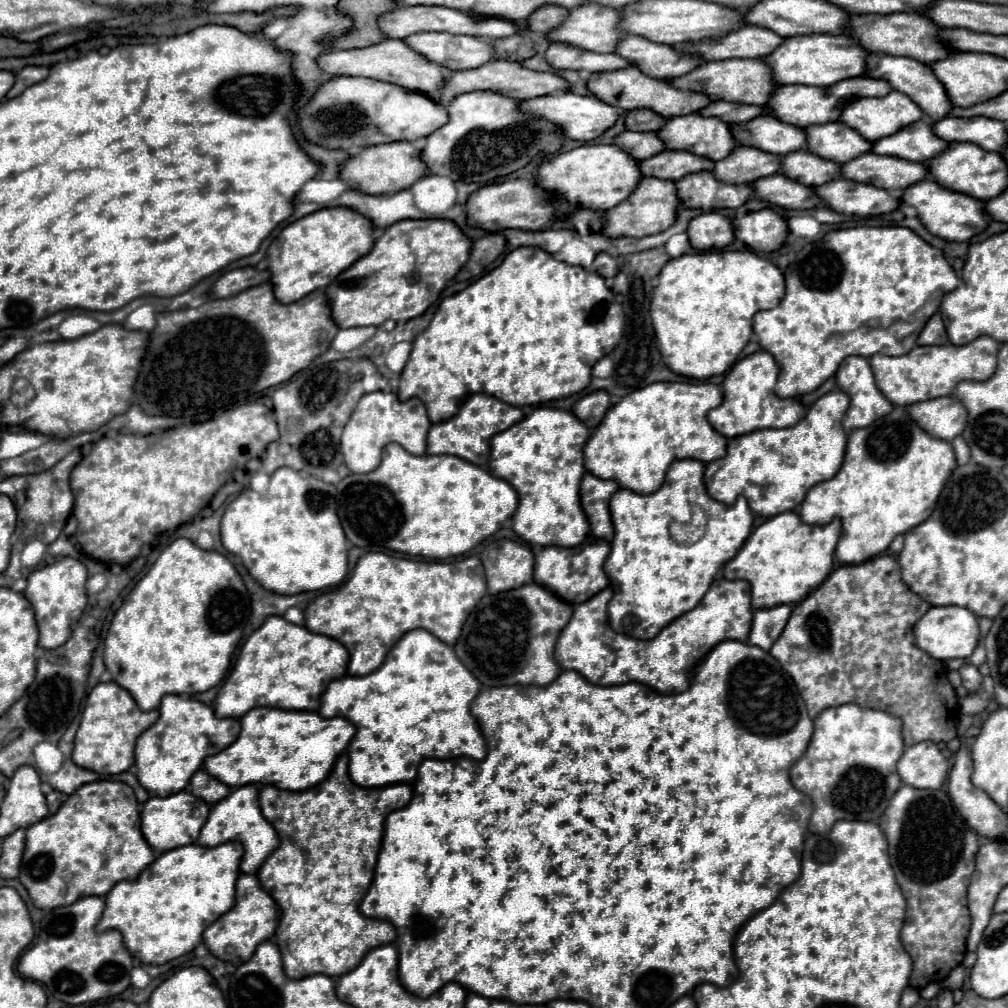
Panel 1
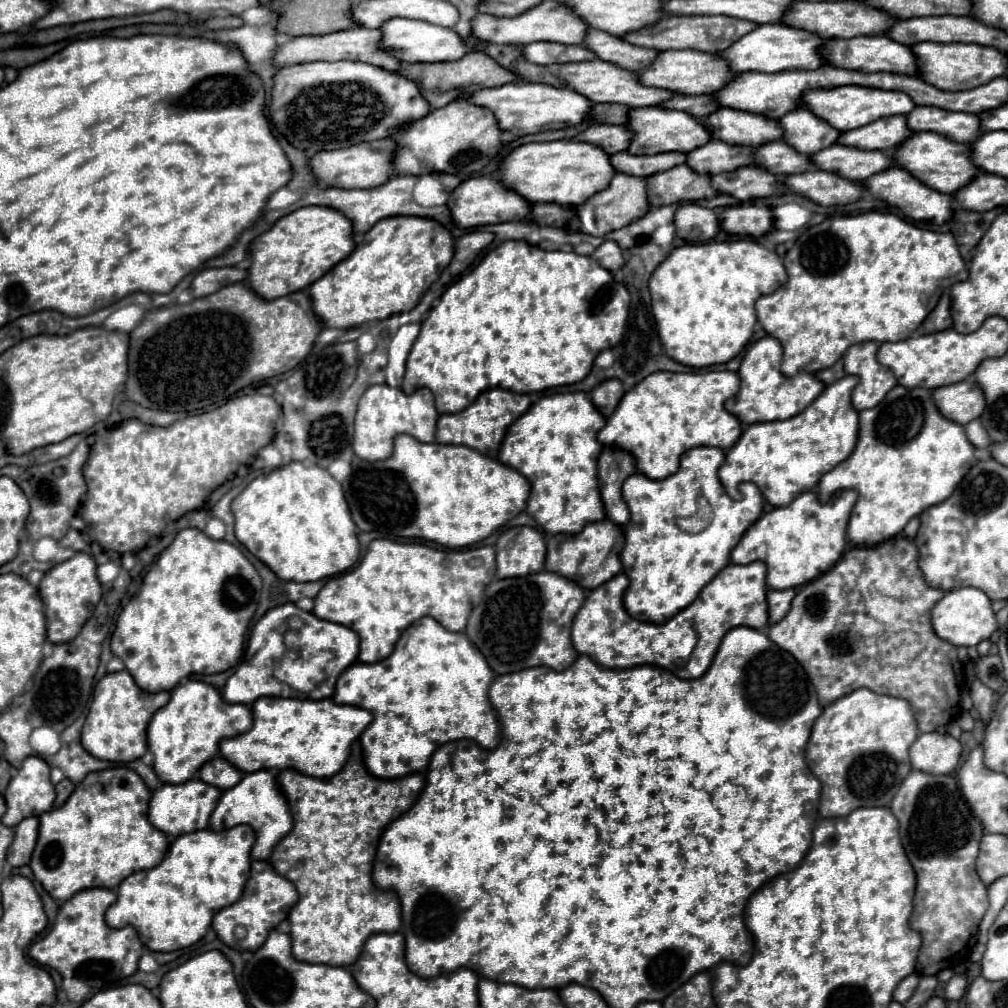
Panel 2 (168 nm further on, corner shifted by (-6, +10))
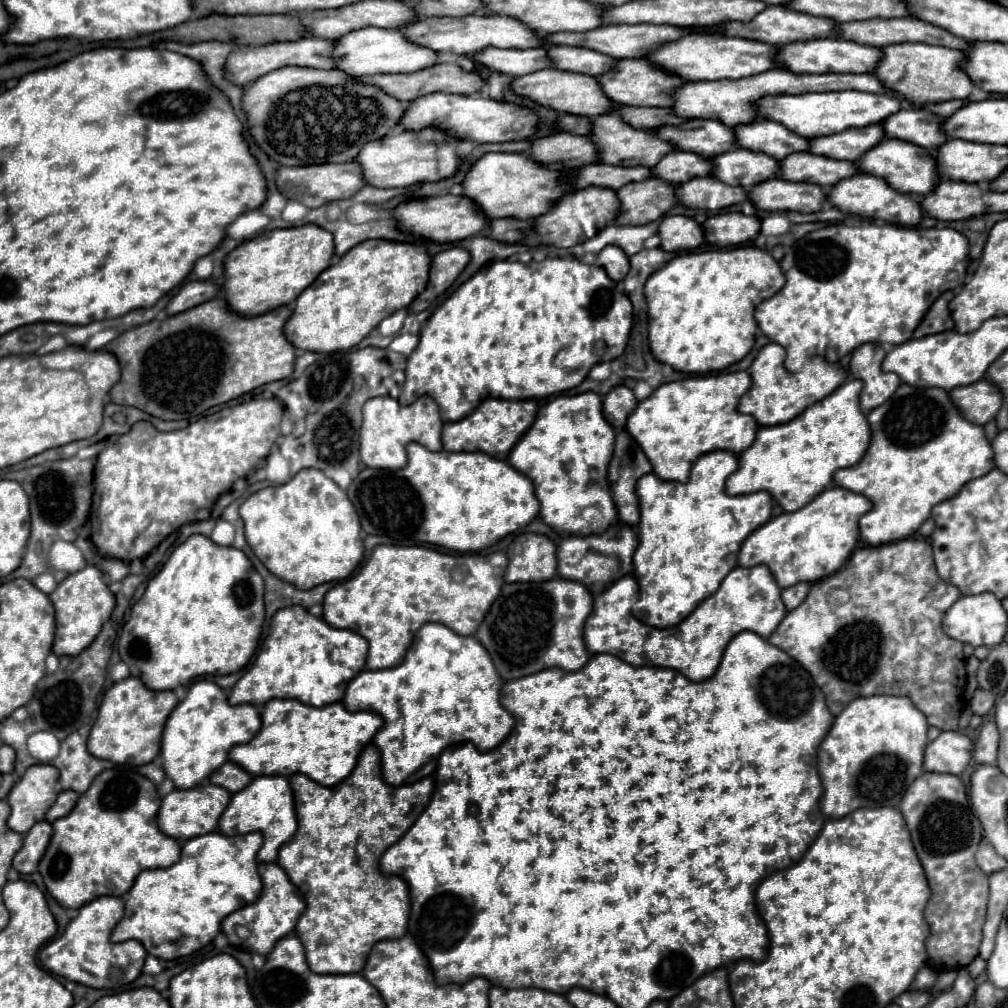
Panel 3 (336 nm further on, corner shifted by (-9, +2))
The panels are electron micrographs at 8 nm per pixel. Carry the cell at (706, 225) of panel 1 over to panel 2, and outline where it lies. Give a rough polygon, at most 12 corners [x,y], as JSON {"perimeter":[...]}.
{"perimeter":[[682,204],[674,214],[676,238],[708,242],[720,230],[716,212]]}

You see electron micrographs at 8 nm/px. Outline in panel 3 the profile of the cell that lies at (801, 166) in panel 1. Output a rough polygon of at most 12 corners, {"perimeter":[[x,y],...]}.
{"perimeter":[[747,148],[713,156],[721,182],[751,188],[781,172]]}

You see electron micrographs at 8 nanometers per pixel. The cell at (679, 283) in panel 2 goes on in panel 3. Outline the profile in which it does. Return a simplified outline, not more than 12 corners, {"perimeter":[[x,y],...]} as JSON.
{"perimeter":[[757,246],[679,254],[645,284],[653,356],[725,370],[785,286]]}

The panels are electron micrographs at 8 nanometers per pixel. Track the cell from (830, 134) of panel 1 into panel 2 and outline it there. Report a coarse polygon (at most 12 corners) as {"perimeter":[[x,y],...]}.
{"perimeter":[[812,112],[784,114],[782,140],[800,154],[836,144],[840,132]]}

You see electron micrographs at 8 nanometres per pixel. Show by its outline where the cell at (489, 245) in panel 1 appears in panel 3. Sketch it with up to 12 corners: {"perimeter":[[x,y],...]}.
{"perimeter":[[459,246],[435,254],[429,286],[409,306],[427,310],[465,270],[471,254]]}

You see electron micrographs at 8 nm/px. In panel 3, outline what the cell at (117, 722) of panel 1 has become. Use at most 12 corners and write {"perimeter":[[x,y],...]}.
{"perimeter":[[135,676],[105,690],[89,752],[143,766],[179,700]]}

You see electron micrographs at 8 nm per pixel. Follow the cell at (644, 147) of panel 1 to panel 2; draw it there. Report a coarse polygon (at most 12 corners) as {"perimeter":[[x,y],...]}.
{"perimeter":[[592,124],[576,140],[616,154],[628,148],[626,126]]}

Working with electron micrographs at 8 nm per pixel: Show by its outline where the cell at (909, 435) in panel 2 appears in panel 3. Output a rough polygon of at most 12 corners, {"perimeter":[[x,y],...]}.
{"perimeter":[[901,384],[867,414],[835,486],[873,508],[861,540],[913,536],[993,470],[983,428],[945,390]]}

